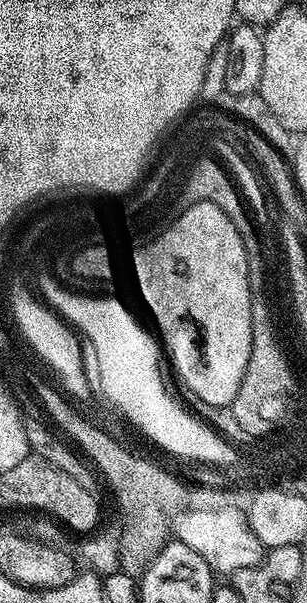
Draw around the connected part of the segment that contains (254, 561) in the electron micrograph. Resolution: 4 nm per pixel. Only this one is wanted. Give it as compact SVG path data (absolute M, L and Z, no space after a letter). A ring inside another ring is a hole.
M222 505L217 511L202 511L186 515L180 519L179 527L182 545L190 545L194 553L198 553L210 565L214 573L220 571L224 577L231 576L238 569L246 569L250 565L258 565L266 554L262 541L248 524L247 514L236 507Z

